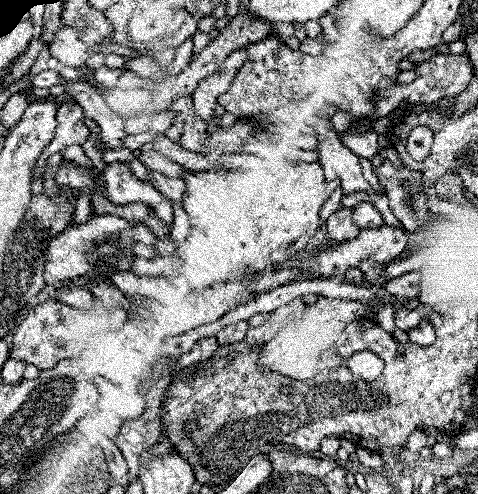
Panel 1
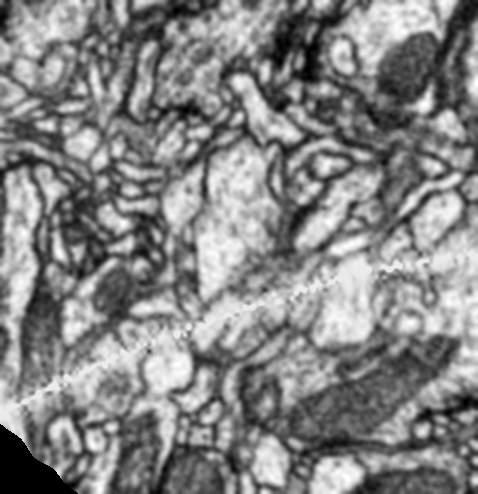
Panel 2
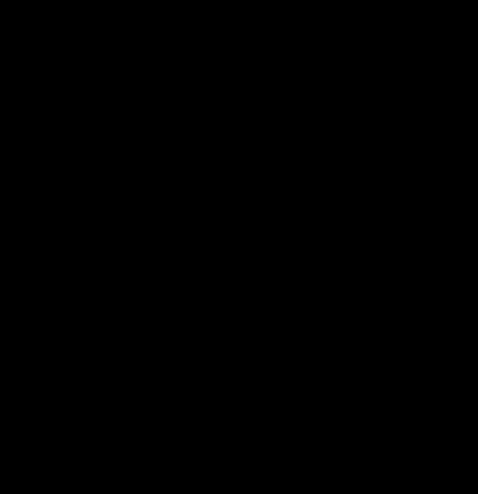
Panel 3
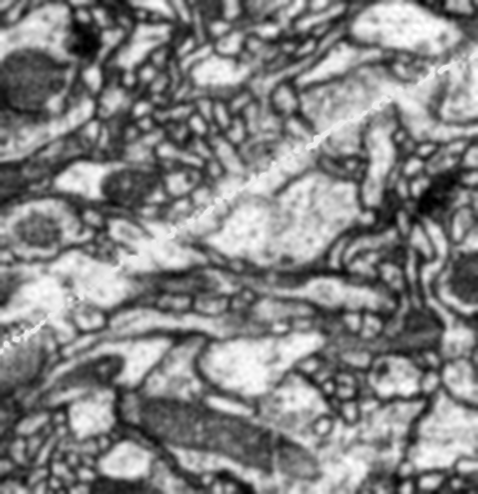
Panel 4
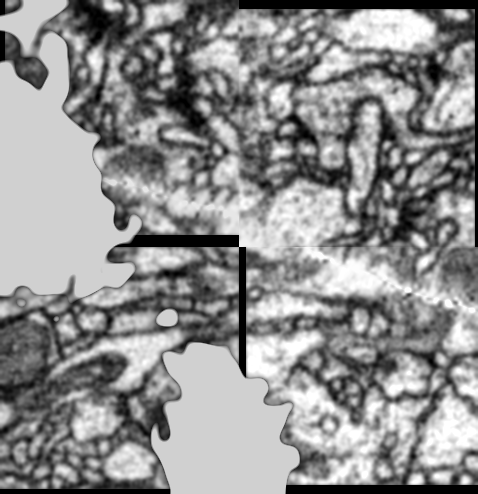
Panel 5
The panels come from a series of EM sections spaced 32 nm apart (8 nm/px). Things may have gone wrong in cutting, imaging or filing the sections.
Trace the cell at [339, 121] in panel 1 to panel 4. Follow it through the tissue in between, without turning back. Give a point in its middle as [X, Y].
[414, 165]

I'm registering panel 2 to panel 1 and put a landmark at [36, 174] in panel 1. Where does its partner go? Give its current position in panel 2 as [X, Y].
[42, 243]

